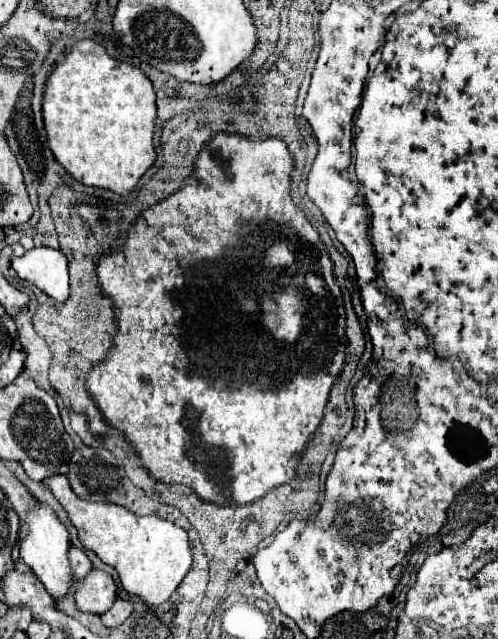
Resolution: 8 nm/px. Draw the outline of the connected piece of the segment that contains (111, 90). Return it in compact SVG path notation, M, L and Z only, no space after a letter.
M79 40L73 44L61 64L53 68L43 92L43 122L47 142L57 162L81 184L107 188L115 194L127 194L137 180L155 162L153 126L155 126L155 90L151 80L133 64L115 60L101 44Z

